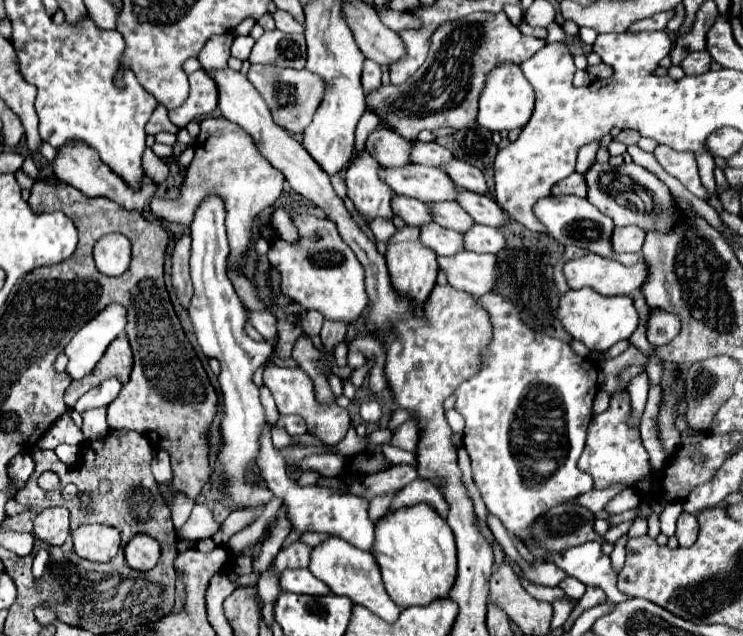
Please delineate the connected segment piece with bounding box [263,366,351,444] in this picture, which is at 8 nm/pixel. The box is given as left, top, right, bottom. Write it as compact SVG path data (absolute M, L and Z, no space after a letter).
M267 366L263 370L263 384L271 390L271 394L273 394L275 402L277 402L277 410L281 414L297 414L297 416L301 416L307 422L307 430L313 432L323 444L339 444L345 438L345 434L347 434L347 430L351 426L347 410L339 408L337 404L331 404L327 408L319 406L315 402L315 396L313 396L311 378L301 368Z

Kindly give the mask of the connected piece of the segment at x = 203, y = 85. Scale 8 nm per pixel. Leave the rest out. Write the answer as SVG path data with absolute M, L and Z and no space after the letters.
M205 70L189 74L191 92L183 106L169 112L169 118L175 126L185 128L187 122L191 122L197 116L209 116L217 104L219 104L219 90L215 88L215 82Z

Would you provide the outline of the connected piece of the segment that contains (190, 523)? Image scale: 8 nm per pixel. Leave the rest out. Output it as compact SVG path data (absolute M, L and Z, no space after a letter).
M195 504L193 512L189 516L189 520L185 522L183 528L177 530L177 538L189 538L189 540L201 540L201 538L209 538L219 530L221 524L217 524L213 520L213 514L207 506L203 504Z

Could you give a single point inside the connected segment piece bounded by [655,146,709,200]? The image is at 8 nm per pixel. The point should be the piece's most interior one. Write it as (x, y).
(683, 165)

